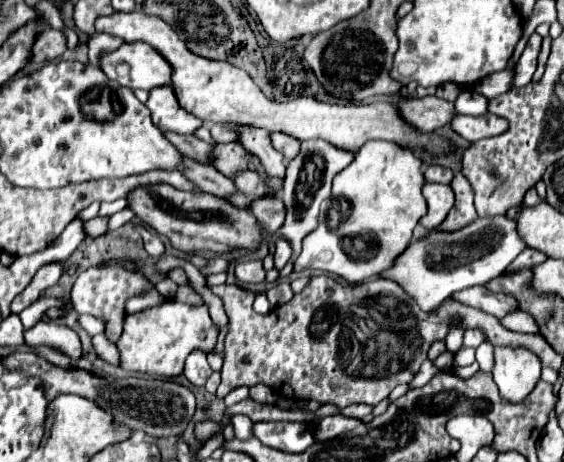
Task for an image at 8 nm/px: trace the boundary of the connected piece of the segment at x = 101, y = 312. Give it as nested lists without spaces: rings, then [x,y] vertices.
[[[91,267],[87,271],[83,271],[73,289],[71,289],[71,307],[83,315],[93,315],[97,319],[103,319],[105,323],[105,337],[111,343],[117,343],[117,337],[121,337],[121,325],[125,323],[125,303],[131,297],[139,297],[145,295],[147,291],[151,291],[155,285],[143,275],[143,273],[135,273],[135,271],[125,271],[121,267]]]

